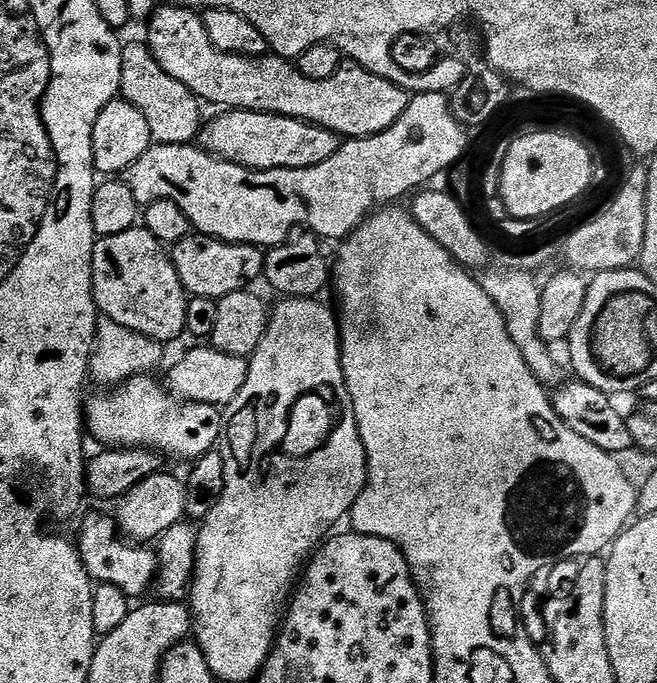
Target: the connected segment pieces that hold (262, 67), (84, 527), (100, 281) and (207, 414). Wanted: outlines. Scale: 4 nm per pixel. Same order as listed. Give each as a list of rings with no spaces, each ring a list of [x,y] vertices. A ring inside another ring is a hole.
[[[157,7],[146,28],[146,43],[158,66],[170,78],[178,78],[205,105],[221,104],[221,109],[241,112],[269,112],[316,124],[341,138],[359,138],[394,126],[410,99],[403,88],[360,64],[341,63],[330,78],[315,80],[303,76],[299,67],[283,56],[250,57],[220,52],[210,42],[210,34],[206,34],[203,15],[190,8]]]
[[[92,512],[80,524],[78,547],[80,557],[86,566],[89,576],[96,584],[113,584],[129,598],[136,598],[153,587],[156,579],[156,552],[151,547],[141,546],[136,542],[118,537],[117,527],[100,512]]]
[[[137,226],[122,234],[101,236],[97,239],[92,255],[92,296],[101,317],[118,322],[143,336],[149,336],[161,342],[169,342],[175,336],[184,336],[186,329],[186,306],[190,299],[178,278],[178,270],[172,264],[171,255],[165,245],[154,238],[147,228]]]
[[[145,374],[143,376],[129,376],[127,380],[115,385],[111,390],[104,390],[101,396],[96,396],[87,401],[86,404],[86,428],[96,440],[101,440],[102,445],[111,446],[113,449],[128,449],[128,448],[151,448],[157,449],[163,453],[165,457],[171,458],[171,456],[177,456],[180,460],[188,460],[187,462],[195,462],[200,457],[205,456],[206,453],[213,451],[216,443],[221,443],[222,440],[222,412],[219,407],[215,404],[189,404],[187,402],[181,403],[177,400],[171,392],[168,391],[167,387],[163,383],[160,384],[156,381],[157,377],[152,374]]]

